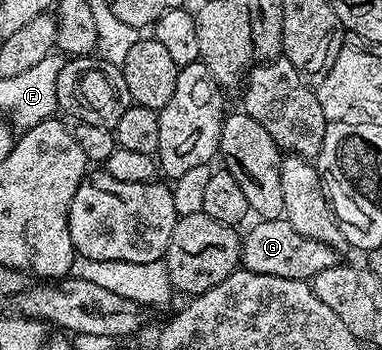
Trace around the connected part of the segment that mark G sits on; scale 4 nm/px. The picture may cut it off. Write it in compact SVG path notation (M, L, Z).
M284 217L266 218L254 221L249 231L244 231L241 240L240 265L251 272L259 272L263 276L279 276L283 280L299 280L309 282L319 272L327 272L327 268L338 265L338 251L327 243L313 240L302 233L295 232Z

